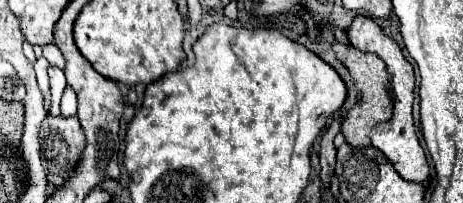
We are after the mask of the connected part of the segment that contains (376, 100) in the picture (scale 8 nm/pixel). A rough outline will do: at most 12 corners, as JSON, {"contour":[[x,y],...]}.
{"contour":[[333,44],[361,102],[347,112],[347,144],[371,146],[371,128],[391,120],[387,66],[351,44]]}

